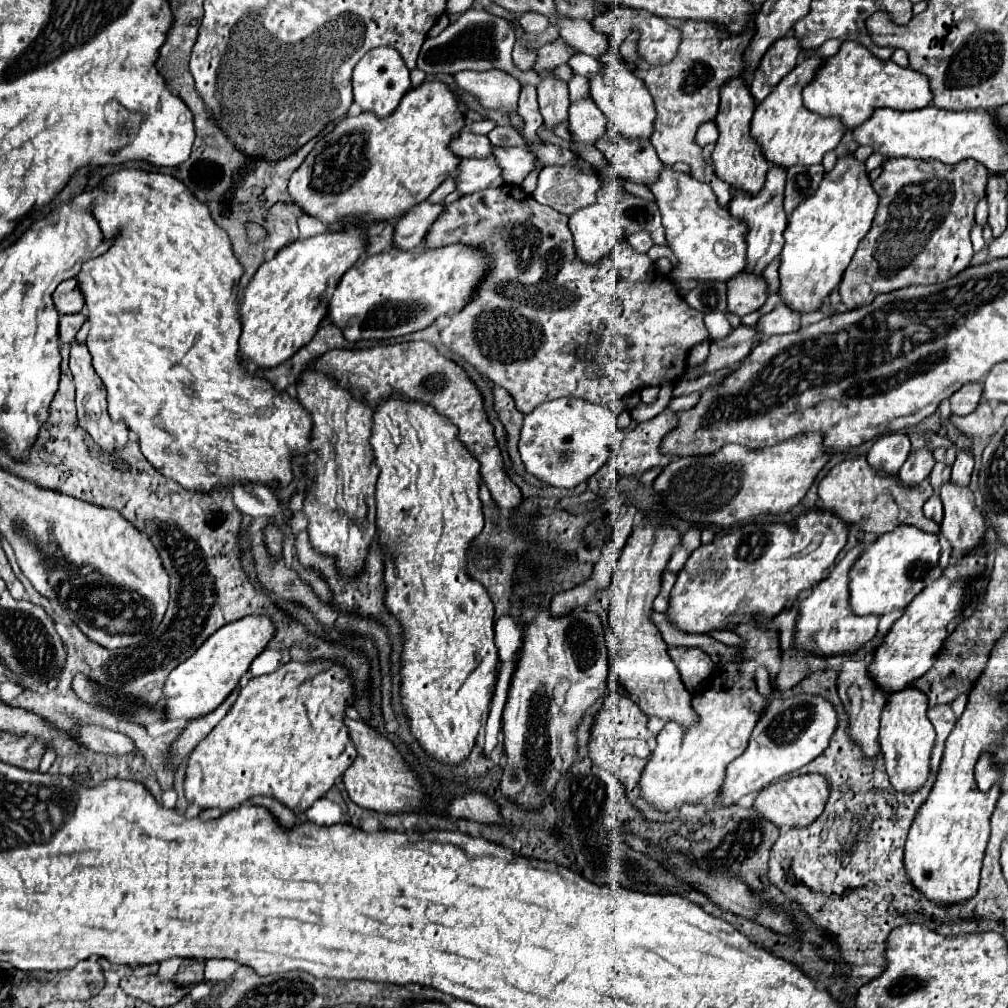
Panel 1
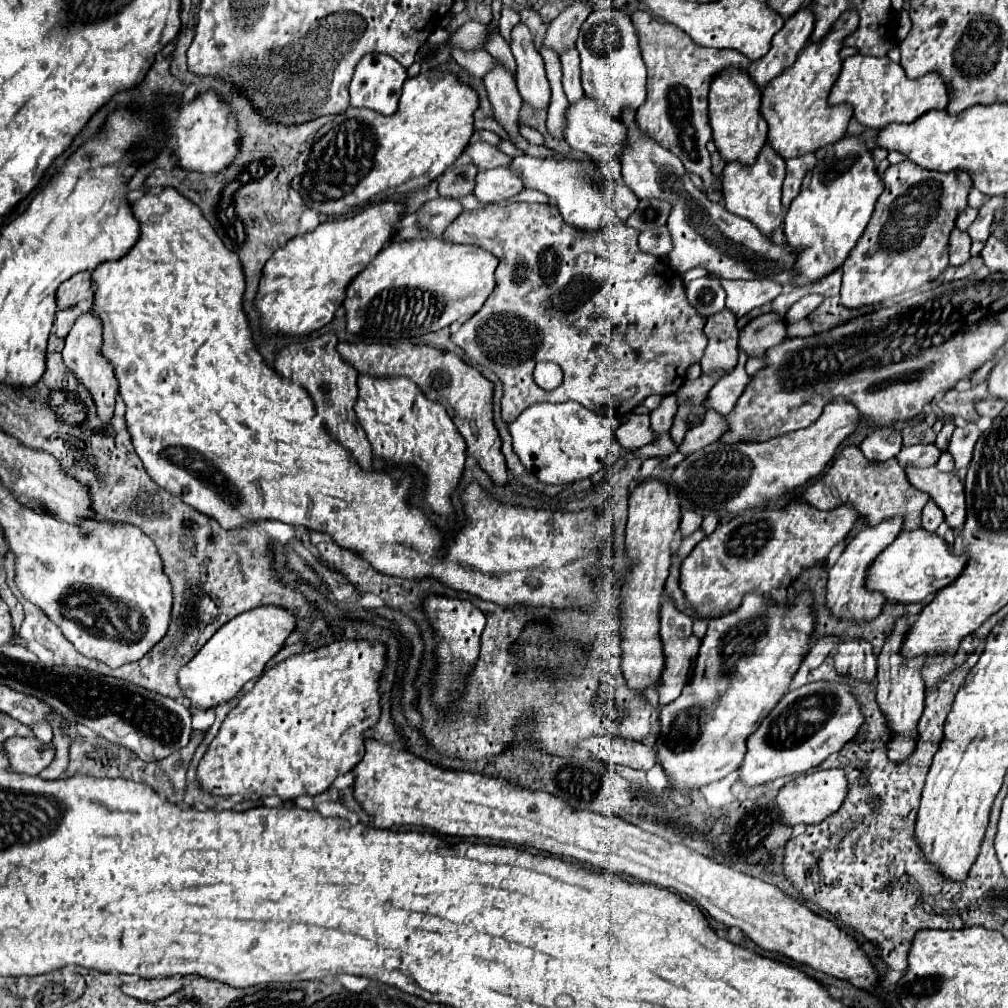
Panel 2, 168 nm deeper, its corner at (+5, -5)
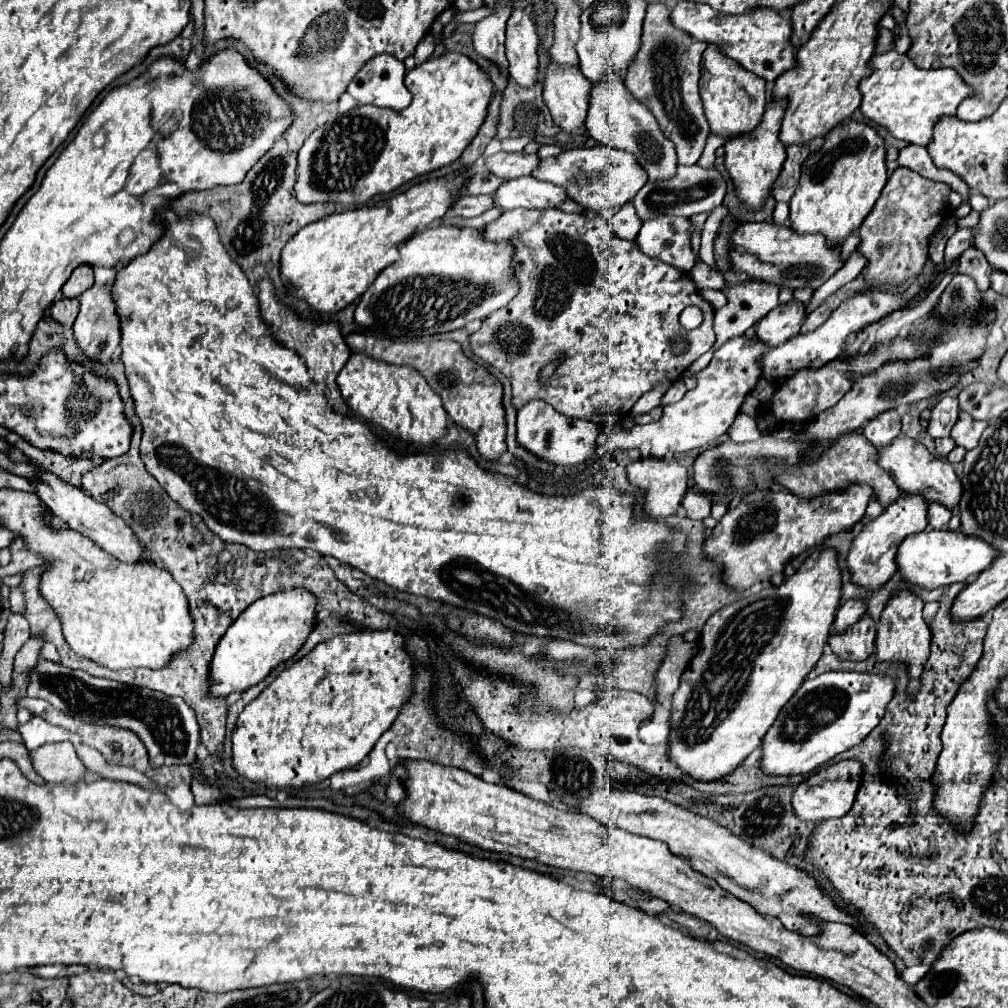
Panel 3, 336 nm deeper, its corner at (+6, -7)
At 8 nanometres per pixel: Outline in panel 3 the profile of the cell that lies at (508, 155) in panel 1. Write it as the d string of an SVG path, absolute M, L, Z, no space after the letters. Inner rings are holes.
M605 145L591 149L569 149L561 151L557 157L539 159L539 165L533 169L531 175L539 181L549 181L557 187L563 187L569 199L579 203L583 211L591 213L617 211L627 201L631 201L647 181L645 171L639 167L631 153L611 149Z

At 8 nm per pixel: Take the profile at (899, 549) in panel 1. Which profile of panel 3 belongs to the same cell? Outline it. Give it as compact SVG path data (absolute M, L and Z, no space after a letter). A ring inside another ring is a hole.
M925 529L921 533L903 539L895 563L903 581L931 591L945 585L969 581L971 575L979 575L983 569L987 569L993 557L995 549L991 549L991 545L987 545L985 541L979 541L979 537L967 537L961 531L949 531L949 529L943 531Z

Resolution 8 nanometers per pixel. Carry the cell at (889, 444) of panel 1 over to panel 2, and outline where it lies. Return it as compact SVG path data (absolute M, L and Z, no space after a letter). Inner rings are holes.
M876 427L862 443L862 453L870 461L888 461L902 449L902 433L898 427Z

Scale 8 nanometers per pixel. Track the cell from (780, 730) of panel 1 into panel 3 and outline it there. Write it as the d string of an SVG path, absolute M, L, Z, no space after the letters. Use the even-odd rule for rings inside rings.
M831 671L817 675L815 679L805 679L797 693L787 701L781 709L775 723L769 727L761 741L761 769L767 775L799 775L809 773L835 755L859 745L881 721L885 713L885 705L893 695L893 679L881 675L865 675L865 673L847 673L847 671Z

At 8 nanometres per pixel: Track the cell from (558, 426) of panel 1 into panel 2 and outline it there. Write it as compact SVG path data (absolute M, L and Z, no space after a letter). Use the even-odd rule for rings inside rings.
M536 403L524 409L516 421L508 425L514 439L514 453L522 465L540 481L550 485L574 483L594 475L608 455L608 445L620 423L596 415L580 403Z

